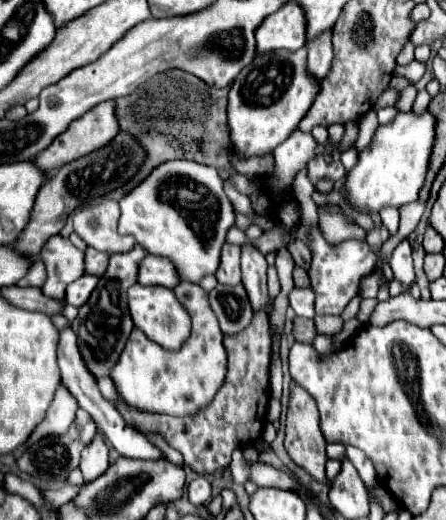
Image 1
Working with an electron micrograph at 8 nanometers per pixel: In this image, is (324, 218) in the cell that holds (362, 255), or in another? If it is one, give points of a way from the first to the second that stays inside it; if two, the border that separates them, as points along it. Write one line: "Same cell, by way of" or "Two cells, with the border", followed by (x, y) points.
Two cells, with the border (318, 224), (322, 231), (322, 238), (325, 238), (330, 245), (339, 245), (349, 239), (365, 240)

